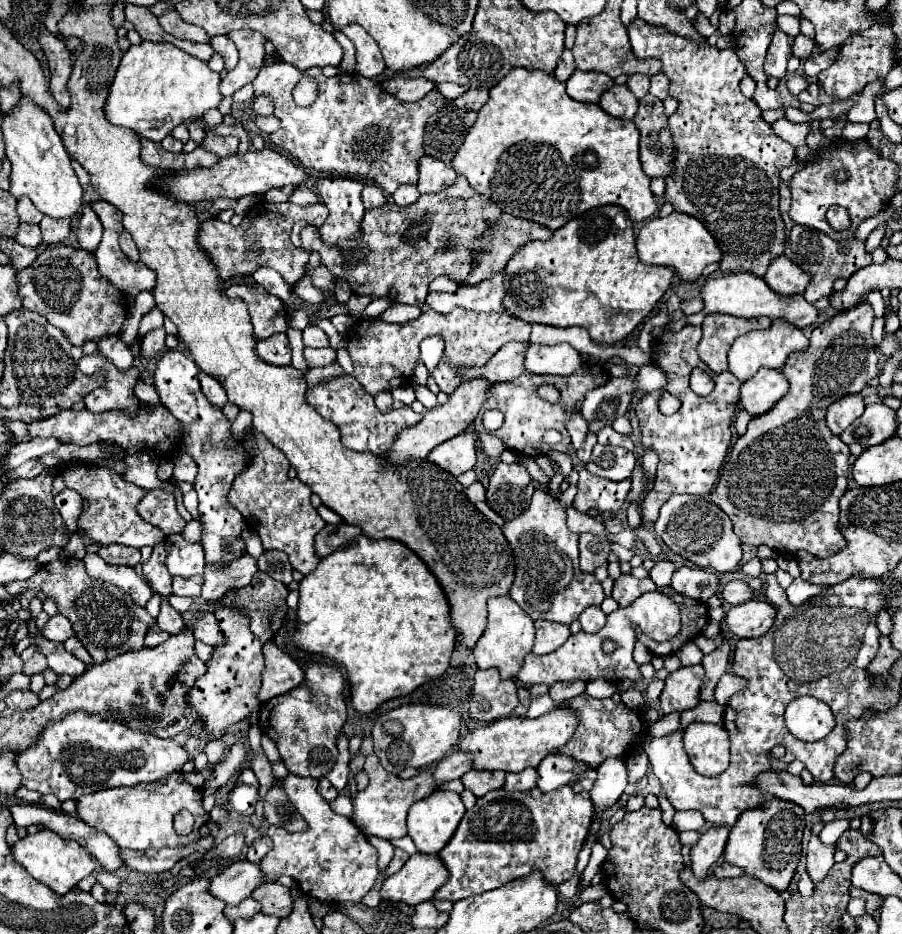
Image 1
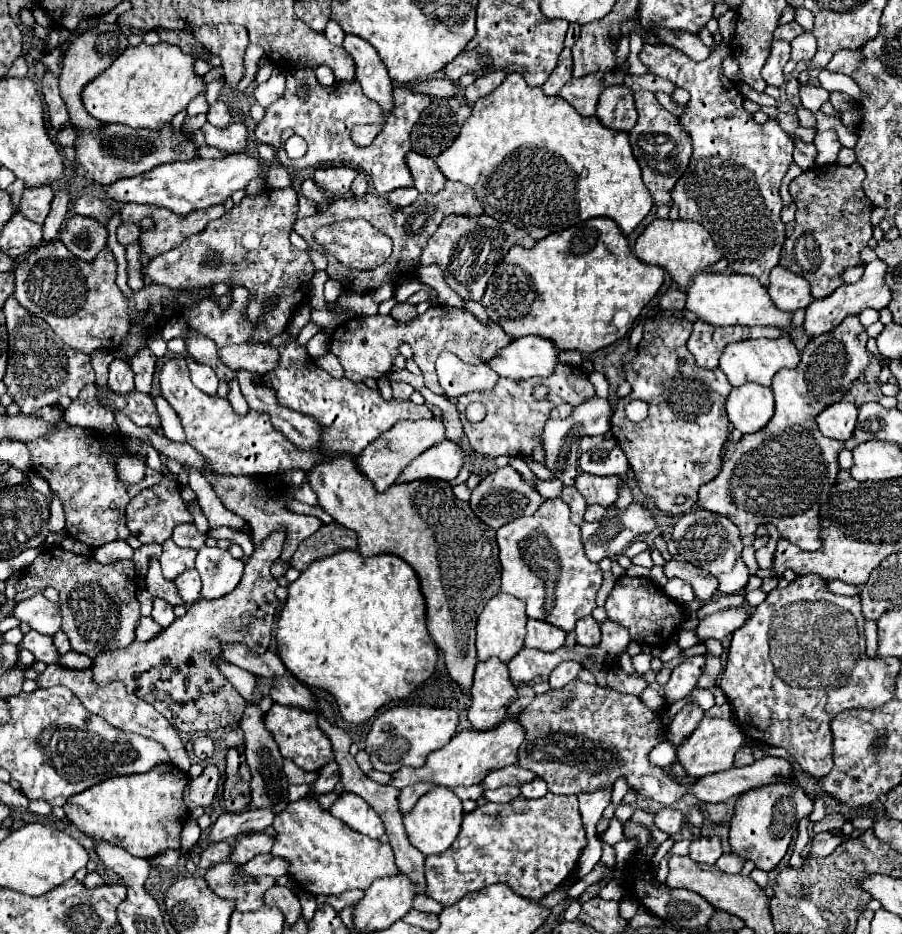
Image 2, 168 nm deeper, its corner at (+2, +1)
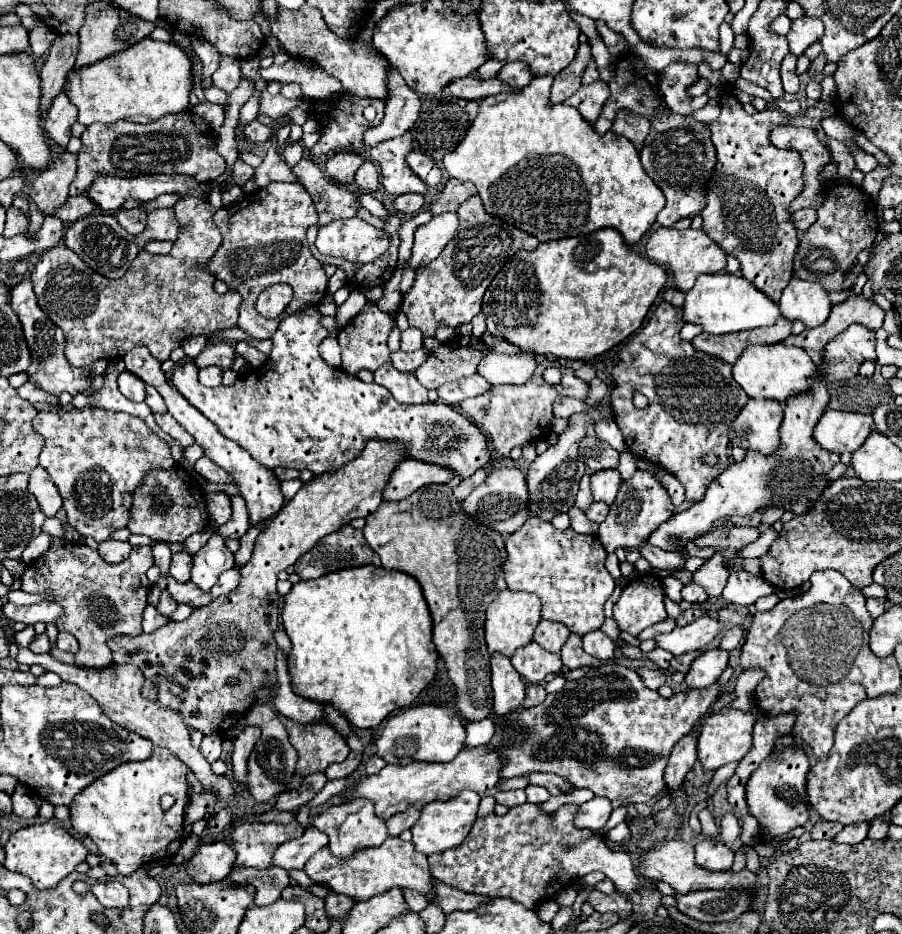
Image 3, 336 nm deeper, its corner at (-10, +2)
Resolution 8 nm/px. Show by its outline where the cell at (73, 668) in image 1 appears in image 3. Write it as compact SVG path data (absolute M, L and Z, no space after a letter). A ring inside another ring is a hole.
M47 634L35 636L35 638L31 640L31 644L29 644L29 650L31 650L31 652L35 652L35 654L47 654L47 652L49 652L49 648L51 648L51 644L49 644Z

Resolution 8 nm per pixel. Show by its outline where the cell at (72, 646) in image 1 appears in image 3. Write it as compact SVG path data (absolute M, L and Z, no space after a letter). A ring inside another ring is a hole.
M59 632L59 634L57 634L57 642L55 642L55 644L57 644L57 648L59 648L59 650L73 652L73 654L75 654L75 652L77 652L77 648L79 648L79 646L77 646L75 636L73 636L73 634L67 634L67 632Z

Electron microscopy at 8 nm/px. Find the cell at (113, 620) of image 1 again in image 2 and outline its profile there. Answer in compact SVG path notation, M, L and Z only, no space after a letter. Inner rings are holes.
M45 547L27 567L15 589L25 591L29 585L47 585L59 591L63 615L61 629L67 633L73 651L85 653L93 659L103 651L127 647L135 641L135 627L141 613L135 597L133 561L125 559L101 565L91 555L77 555L61 547Z

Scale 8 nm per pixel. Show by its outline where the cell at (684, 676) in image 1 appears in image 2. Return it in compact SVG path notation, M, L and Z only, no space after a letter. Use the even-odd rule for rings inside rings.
M697 655L691 657L687 661L683 661L681 665L677 665L671 673L669 683L665 685L665 701L671 705L679 699L685 699L697 685L697 679L701 677L705 667L705 657Z

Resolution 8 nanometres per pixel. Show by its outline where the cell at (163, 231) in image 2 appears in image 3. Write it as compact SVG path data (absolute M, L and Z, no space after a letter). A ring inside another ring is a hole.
M187 196L179 200L175 206L177 222L181 222L179 238L173 244L171 254L167 256L155 256L149 252L143 252L135 258L133 266L127 270L127 274L119 280L109 280L101 274L95 274L91 268L83 264L83 260L73 254L69 248L55 246L47 250L41 260L35 264L31 282L39 300L39 306L51 322L55 322L63 334L65 334L65 354L67 360L73 366L87 366L95 360L113 360L121 358L127 350L133 346L147 346L149 352L159 360L165 362L169 354L179 348L189 336L215 336L227 328L237 326L241 296L237 292L217 294L213 290L215 276L205 270L211 256L215 256L215 250L221 246L221 232L213 222L213 206L195 196Z

